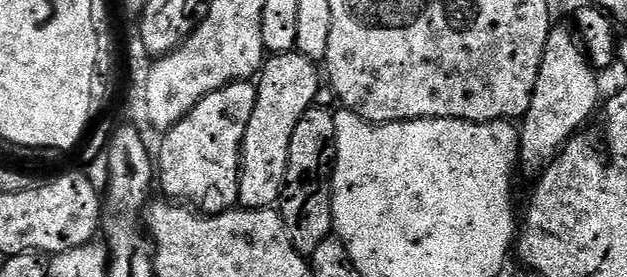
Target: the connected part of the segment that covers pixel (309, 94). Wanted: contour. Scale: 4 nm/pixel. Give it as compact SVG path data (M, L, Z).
M298 50L274 53L257 76L257 106L243 139L243 155L239 170L239 204L245 208L275 208L282 201L287 186L289 142L297 122L316 103L319 96L321 68Z

